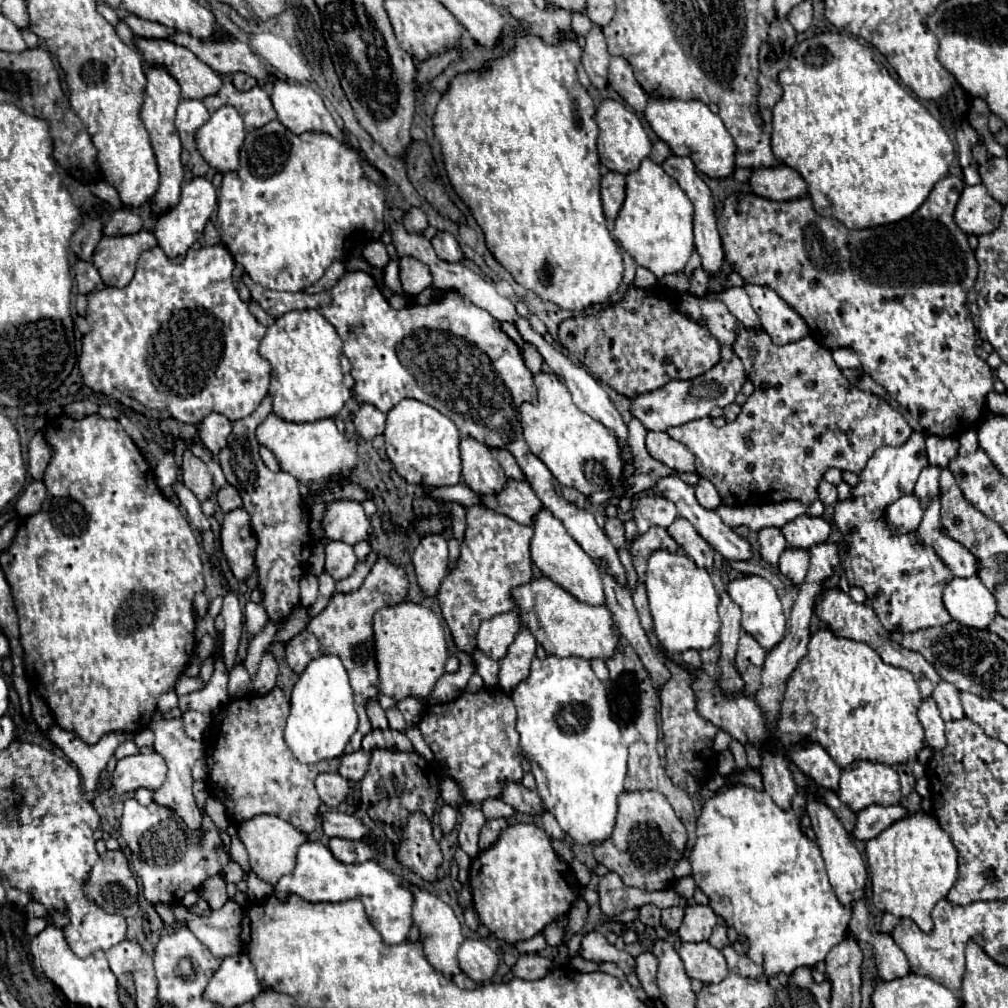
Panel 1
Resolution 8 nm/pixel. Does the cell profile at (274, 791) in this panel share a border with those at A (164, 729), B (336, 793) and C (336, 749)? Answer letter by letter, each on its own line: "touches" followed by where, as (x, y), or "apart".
A: touches (203, 749)
B: touches (316, 789)
C: touches (286, 742)

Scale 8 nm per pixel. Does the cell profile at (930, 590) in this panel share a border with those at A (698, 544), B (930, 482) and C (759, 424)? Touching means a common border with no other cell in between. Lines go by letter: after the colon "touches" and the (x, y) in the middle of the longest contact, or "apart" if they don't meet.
A: apart
B: touches (917, 477)
C: touches (882, 447)

